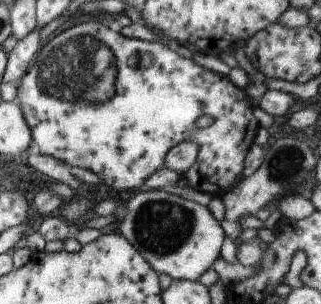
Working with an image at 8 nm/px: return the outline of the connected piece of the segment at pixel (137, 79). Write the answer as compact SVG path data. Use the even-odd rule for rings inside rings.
M99 22L83 23L79 26L72 27L69 30L55 36L36 53L35 60L30 65L27 73L20 79L20 84L17 86L17 96L19 105L22 109L22 114L26 119L27 125L30 127L34 149L62 160L68 167L86 168L90 172L94 172L96 176L100 174L100 178L104 180L107 188L114 188L120 191L134 190L143 186L146 179L154 174L157 170L164 167L164 158L166 154L180 142L194 142L198 146L197 161L188 176L192 184L201 186L202 189L209 189L213 196L223 195L230 190L234 190L236 186L241 185L241 180L244 178L244 164L246 156L251 147L254 146L255 137L260 126L258 120L253 114L253 107L248 100L247 92L235 86L227 76L219 75L202 66L198 66L190 58L184 58L170 50L166 44L162 42L148 42L144 40L136 40L126 38L120 31L113 31L107 26ZM200 114L209 114L214 120L214 123L208 128L198 128L196 120Z

